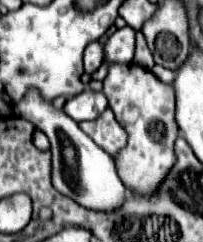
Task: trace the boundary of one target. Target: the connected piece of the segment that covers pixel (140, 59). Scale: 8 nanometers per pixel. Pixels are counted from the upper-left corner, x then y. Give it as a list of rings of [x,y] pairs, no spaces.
[[[136,30],[136,54],[134,54],[134,64],[140,64],[142,68],[148,68],[152,70],[154,66],[154,60],[152,60],[152,53],[146,46],[146,40],[142,36],[140,30]]]

